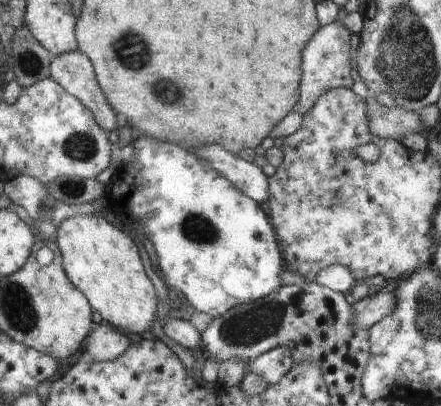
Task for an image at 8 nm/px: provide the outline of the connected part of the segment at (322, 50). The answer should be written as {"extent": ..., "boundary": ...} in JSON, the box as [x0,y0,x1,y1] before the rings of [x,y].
{"extent":[295,22,351,113],"boundary":[[[332,22],[321,27],[321,35],[309,43],[309,51],[305,51],[305,83],[300,83],[300,103],[295,111],[303,113],[315,105],[315,101],[327,93],[329,89],[351,88],[351,49],[349,49],[349,31],[341,25],[341,22]]]}

